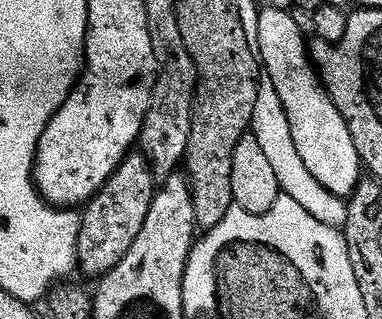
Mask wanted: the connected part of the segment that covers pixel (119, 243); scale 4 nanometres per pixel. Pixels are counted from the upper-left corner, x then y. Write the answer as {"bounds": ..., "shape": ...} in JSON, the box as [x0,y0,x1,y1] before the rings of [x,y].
{"bounds":[77,156,154,277],"shape":[[[126,156],[115,170],[115,174],[107,178],[97,195],[89,201],[81,216],[81,230],[77,243],[80,275],[103,277],[115,270],[115,266],[119,266],[123,258],[127,258],[127,250],[135,246],[135,238],[139,238],[139,230],[143,230],[143,222],[147,222],[154,191],[153,171],[146,156]]]}

